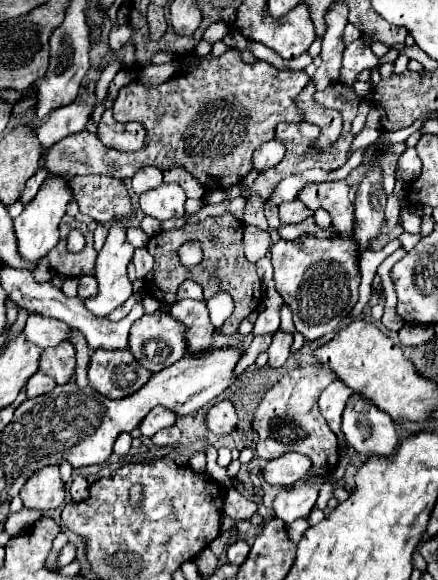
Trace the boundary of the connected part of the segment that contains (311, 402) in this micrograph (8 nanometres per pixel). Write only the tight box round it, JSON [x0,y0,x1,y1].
[252,365,338,491]

